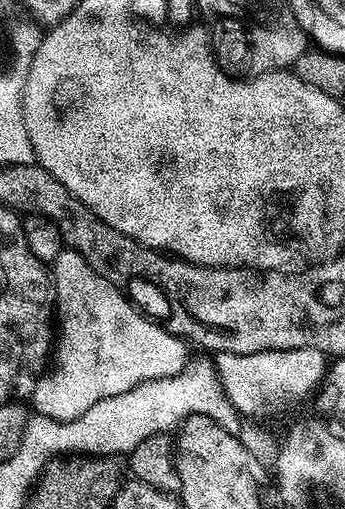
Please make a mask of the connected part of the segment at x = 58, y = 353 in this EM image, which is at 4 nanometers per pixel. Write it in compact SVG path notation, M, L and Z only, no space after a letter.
M64 249L55 262L49 267L51 277L55 281L55 310L57 312L57 334L53 339L53 358L50 360L49 366L40 375L37 385L33 389L33 393L29 396L30 406L33 408L34 414L44 415L50 419L56 419L57 422L73 421L77 417L81 417L81 413L86 413L92 405L97 405L97 401L105 401L105 397L117 397L117 393L125 393L129 389L133 389L137 385L141 385L150 379L169 379L171 376L181 373L181 369L186 365L189 358L188 344L184 342L178 335L171 334L166 326L158 327L155 323L150 323L125 296L122 295L120 288L116 284L110 283L105 277L101 277L101 273L97 273L85 261L85 257L81 257L75 251Z

